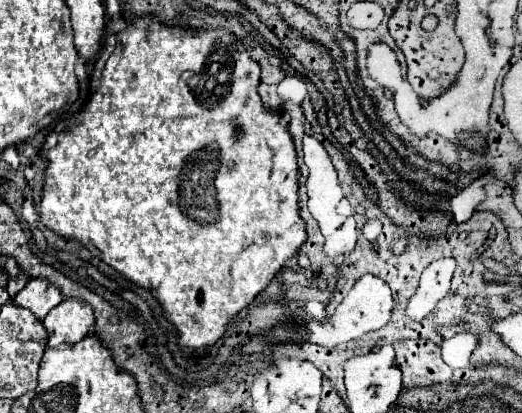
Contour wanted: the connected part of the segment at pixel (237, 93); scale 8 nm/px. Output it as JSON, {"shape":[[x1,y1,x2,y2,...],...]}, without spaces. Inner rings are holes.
{"shape":[[141,17,135,23,129,23,117,35,117,45,101,73,101,85,91,97,89,115,71,131,59,133,59,143,47,153,49,165,45,169,43,199,39,207,41,223,65,239,79,241,103,263,119,271,127,281,133,281,135,285,151,291,159,301,165,319,173,327,177,327,177,347,193,347,191,353,197,357,203,355,203,347,211,347,223,337,235,315,249,303,253,303,253,299,275,279,281,267,291,257,295,257,307,241,305,221,299,215,297,199,297,153,291,133,281,127,279,117,265,109,261,103,261,97,257,93,259,73,261,71,257,61,253,61,243,43,225,29,183,31,151,21,151,17],[185,71,191,71,191,79,181,77]]}

